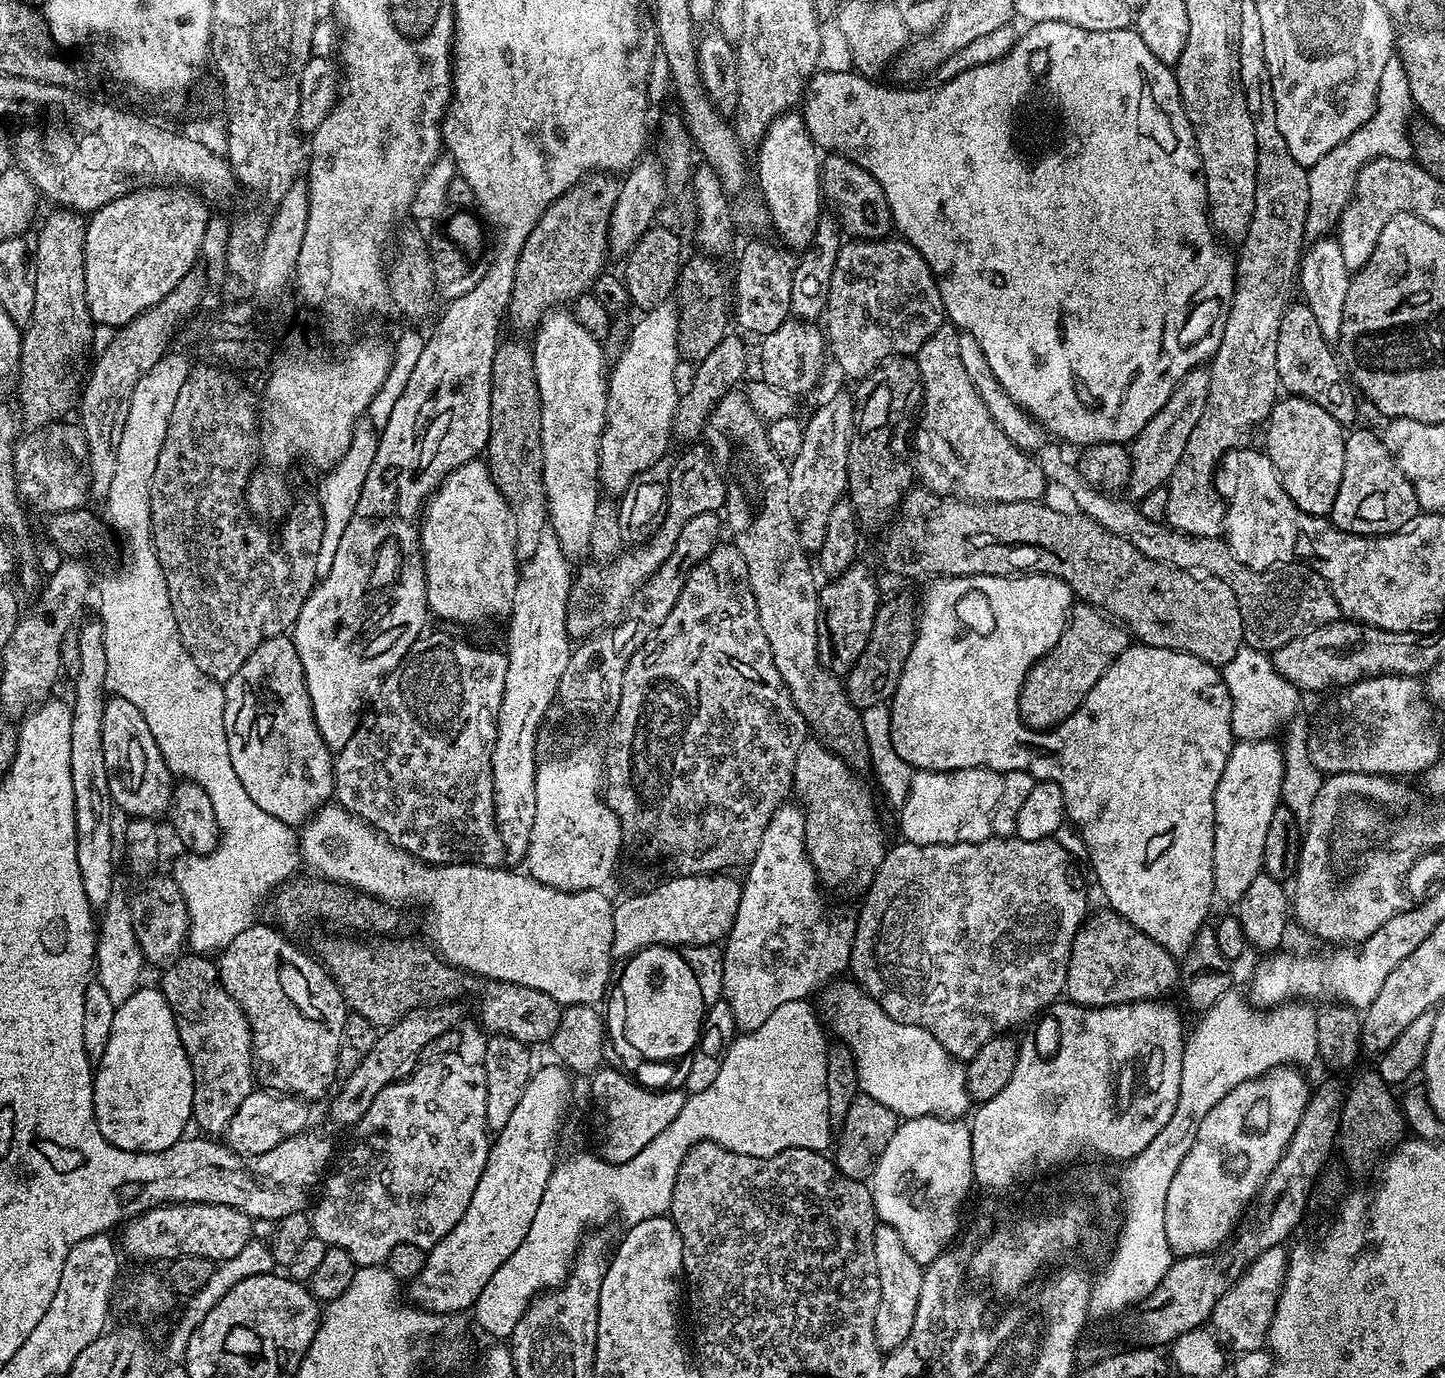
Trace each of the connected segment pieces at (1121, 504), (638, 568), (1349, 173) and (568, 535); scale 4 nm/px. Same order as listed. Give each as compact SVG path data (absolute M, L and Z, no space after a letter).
M1047 442L1034 452L1034 459L1040 465L1045 481L1069 492L1076 503L1077 513L1098 522L1098 526L1110 530L1110 534L1118 534L1118 538L1130 542L1130 546L1134 546L1146 558L1180 568L1184 572L1213 576L1226 582L1238 598L1247 647L1271 654L1309 628L1318 628L1341 619L1340 607L1332 597L1327 580L1323 580L1319 572L1307 563L1281 564L1271 570L1247 568L1243 559L1232 551L1227 540L1220 536L1192 536L1169 527L1167 523L1150 522L1131 499L1120 500L1124 498L1090 487L1082 478L1079 467L1064 457L1063 450L1059 443Z
M685 447L680 457L675 457L668 479L668 504L664 508L664 522L651 540L629 547L611 562L581 563L580 573L572 577L572 588L568 600L568 635L577 641L586 640L617 624L623 616L634 594L658 570L674 550L682 526L689 516L716 510L724 502L724 477L721 476L715 460L707 447Z
M1393 58L1390 62L1386 62L1386 67L1383 68L1383 70L1382 70L1382 78L1378 82L1378 94L1376 95L1376 108L1374 109L1374 111L1372 111L1372 116L1370 117L1370 119L1367 120L1367 122L1365 122L1365 124L1363 124L1361 128L1359 128L1358 130L1354 130L1354 134L1350 134L1350 138L1346 138L1346 142L1342 142L1338 146L1334 146L1334 150L1330 150L1330 154L1322 154L1322 158L1318 158L1318 162L1314 162L1312 164L1311 168L1308 169L1308 185L1310 186L1310 202L1308 203L1308 209L1306 210L1306 226L1304 227L1304 239L1305 239L1305 241L1311 242L1314 240L1325 239L1325 237L1327 237L1329 235L1329 233L1331 233L1333 231L1333 229L1335 229L1337 227L1337 224L1340 221L1341 213L1344 212L1346 206L1349 204L1349 202L1351 202L1352 196L1356 192L1356 179L1358 178L1358 174L1369 164L1369 162L1371 162L1371 160L1377 160L1378 158L1382 158L1383 156L1385 156L1386 158L1394 158L1395 160L1412 160L1413 159L1414 149L1412 146L1412 137L1410 135L1410 127L1408 128L1408 119L1411 118L1412 112L1413 112L1413 116L1414 116L1414 105L1412 103L1412 95L1410 94L1410 82L1406 78L1406 70L1402 66L1402 62L1400 61L1400 59Z
M568 310L549 312L532 338L534 378L538 382L542 410L542 482L546 520L569 561L576 562L589 555L590 526L594 524L596 505L602 496L598 490L601 492L602 488L600 443L608 401L605 345L596 340L586 326L578 326Z

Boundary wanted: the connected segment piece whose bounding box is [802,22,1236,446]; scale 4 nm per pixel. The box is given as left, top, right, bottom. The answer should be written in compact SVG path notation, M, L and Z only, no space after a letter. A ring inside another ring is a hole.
M1042 22L1041 24L1025 27L1025 29L1025 32L1021 31L1017 35L1014 47L1002 58L998 58L989 64L974 66L970 70L958 74L953 80L943 81L939 85L941 88L924 88L925 86L879 88L878 85L871 84L866 77L859 76L856 72L817 71L807 82L806 95L802 100L802 115L806 122L806 130L812 141L815 142L817 149L828 154L839 154L848 160L853 160L858 166L862 166L862 170L866 170L876 179L878 186L882 186L882 194L886 194L886 202L890 206L895 231L918 249L924 261L930 266L932 275L936 277L936 285L942 298L945 317L955 324L961 333L970 335L975 339L978 348L982 350L982 354L986 358L986 362L989 363L990 370L993 371L993 376L997 378L998 382L1001 383L1002 390L1014 400L1017 406L1024 409L1049 437L1055 438L1065 445L1127 445L1154 418L1154 414L1166 405L1167 399L1170 398L1171 392L1178 386L1180 379L1190 370L1199 368L1205 362L1211 361L1212 357L1220 351L1220 343L1224 337L1224 323L1228 318L1228 311L1232 306L1232 299L1236 293L1236 260L1233 253L1231 256L1230 253L1223 252L1219 248L1221 245L1218 243L1218 237L1212 231L1212 221L1208 218L1208 195L1204 185L1204 173L1200 171L1200 155L1196 149L1196 139L1192 133L1192 127L1186 118L1186 110L1182 106L1175 71L1169 65L1158 62L1158 58L1154 58L1154 54L1150 54L1146 42L1142 42L1140 35L1131 27L1122 30L1095 32L1094 30L1082 30L1082 26L1074 26L1066 22ZM964 118L972 118L972 124L970 124L972 128L964 130L966 134L970 132L970 136L960 134L962 132L960 130L960 120L964 120ZM988 170L992 170L992 174L988 174L988 180L992 176L994 182L996 182L996 188L998 186L1004 188L1002 204L1000 202L994 204L992 214L984 212L984 198L978 196L978 190L984 190L984 186L980 186L976 182L976 178L980 178L978 174L982 174L982 178L984 178L984 174Z

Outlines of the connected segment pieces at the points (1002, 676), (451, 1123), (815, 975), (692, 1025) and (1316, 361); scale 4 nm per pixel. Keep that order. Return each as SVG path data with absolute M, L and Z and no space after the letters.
M1016 574L1013 576L937 576L929 579L928 584L924 588L924 593L921 594L920 600L918 596L918 615L916 617L916 640L912 643L910 654L906 658L906 664L902 666L902 674L900 681L896 687L896 693L892 696L890 701L890 711L892 717L890 718L890 738L894 750L898 750L898 758L902 758L905 762L913 768L922 772L953 772L954 770L962 770L963 768L989 768L991 772L1005 773L1008 771L1026 771L1029 772L1034 780L1049 780L1057 783L1061 787L1062 794L1065 796L1065 813L1067 819L1073 820L1076 823L1076 828L1080 831L1080 840L1084 843L1084 848L1088 851L1088 860L1092 863L1092 872L1096 875L1096 880L1100 883L1100 888L1104 891L1104 896L1108 899L1107 907L1111 911L1116 912L1124 920L1129 920L1134 927L1142 930L1142 934L1146 934L1150 938L1154 938L1154 942L1158 942L1170 951L1172 948L1172 888L1156 888L1156 884L1190 884L1190 882L1206 882L1206 868L1214 866L1214 790L1218 786L1218 778L1222 774L1222 770L1226 770L1226 762L1228 756L1232 752L1232 745L1234 737L1232 735L1232 699L1226 690L1226 682L1224 681L1223 673L1215 666L1206 662L1202 662L1200 658L1193 655L1186 654L1182 651L1170 650L1166 647L1150 647L1146 644L1135 643L1130 644L1122 654L1115 659L1115 661L1103 672L1102 678L1098 680L1091 688L1090 693L1082 702L1082 706L1078 708L1070 716L1064 720L1056 728L1048 731L1037 730L1035 728L1027 728L1020 721L1020 711L1018 710L1018 698L1020 691L1024 685L1026 674L1030 671L1036 663L1048 653L1054 646L1054 642L1058 642L1058 638L1062 638L1062 630L1068 621L1068 612L1072 609L1074 597L1070 586L1066 586L1066 582L1062 582L1053 576L1045 576L1043 574Z
M464 1054L437 1056L427 1061L416 1073L382 1090L374 1102L370 1102L370 1110L366 1110L364 1117L354 1125L356 1141L352 1144L352 1156L348 1156L336 1169L323 1177L322 1189L324 1193L320 1201L311 1209L311 1235L318 1237L329 1248L340 1247L357 1266L368 1266L373 1263L372 1252L387 1253L388 1249L403 1243L412 1243L425 1250L433 1248L454 1226L458 1226L460 1218L466 1214L466 1206L470 1206L470 1198L474 1198L474 1186L478 1186L478 1178L482 1178L482 1170L486 1166L488 1149L490 1147L490 1133L486 1122L486 1074L483 1063L471 1064Z
M785 802L776 809L775 814L770 818L770 822L766 826L766 834L762 834L762 843L758 845L758 854L754 854L754 858L746 865L745 876L742 876L740 885L740 901L738 902L738 910L736 917L732 923L732 929L729 930L726 939L722 944L724 953L724 965L722 966L722 986L724 994L722 999L728 1003L730 1010L736 1019L736 1027L741 1033L753 1032L758 1030L758 1026L762 1026L762 1022L766 1022L766 1018L770 1018L770 1014L774 1014L774 1010L778 1006L783 1006L785 1002L794 1002L795 1000L808 1000L811 992L823 989L833 978L839 977L840 972L847 969L850 965L850 954L852 953L852 943L856 937L856 916L848 908L843 908L840 904L831 904L825 893L818 887L816 879L816 871L814 866L808 860L808 851L806 850L806 842L804 841L804 810L799 803Z
M656 945L636 952L626 960L630 968L624 976L624 996L626 996L626 1014L628 1014L628 1038L644 1054L660 1058L672 1056L685 1050L690 1054L699 1043L706 1006L702 1002L702 992L694 972L683 955L667 945Z
M1292 302L1284 309L1276 343L1276 365L1280 387L1285 393L1300 396L1303 400L1322 406L1322 410L1326 410L1326 414L1334 417L1341 426L1357 423L1357 393L1346 379L1346 373L1333 345L1322 338L1322 330L1318 330L1318 321L1314 319L1314 313L1310 311L1308 304Z

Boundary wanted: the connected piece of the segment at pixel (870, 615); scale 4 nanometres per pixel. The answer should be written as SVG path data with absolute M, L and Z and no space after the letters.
M863 562L853 564L842 575L831 577L827 583L825 588L823 585L819 589L818 658L826 671L844 678L862 654L862 650L866 650L876 609L882 603L882 595L876 589L876 580L872 577L871 570Z

